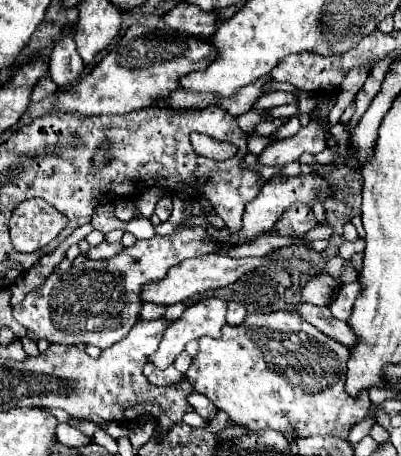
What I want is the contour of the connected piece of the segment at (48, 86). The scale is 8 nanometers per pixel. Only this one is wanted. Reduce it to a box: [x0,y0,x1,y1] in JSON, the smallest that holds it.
[31,74,57,102]

